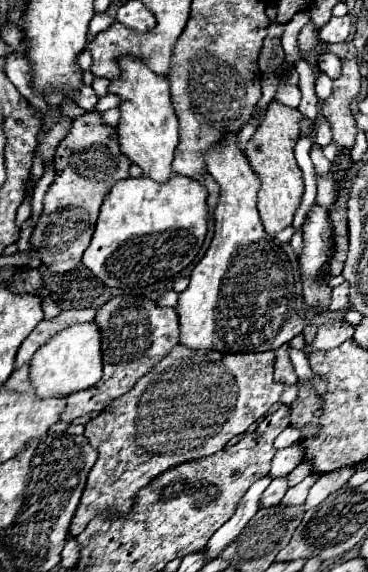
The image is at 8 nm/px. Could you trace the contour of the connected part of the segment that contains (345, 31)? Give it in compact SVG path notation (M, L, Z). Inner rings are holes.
M343 16L343 18L331 18L321 30L319 30L319 38L323 42L345 42L351 34L351 18Z

